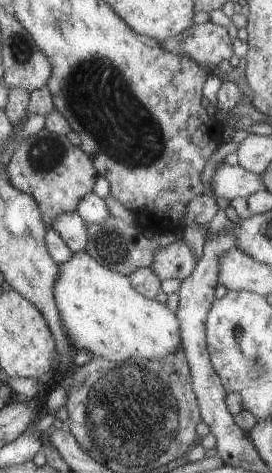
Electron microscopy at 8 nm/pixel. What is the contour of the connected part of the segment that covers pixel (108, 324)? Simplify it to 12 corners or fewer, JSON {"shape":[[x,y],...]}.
{"shape":[[86,251],[55,300],[75,352],[120,363],[180,349],[178,316]]}

